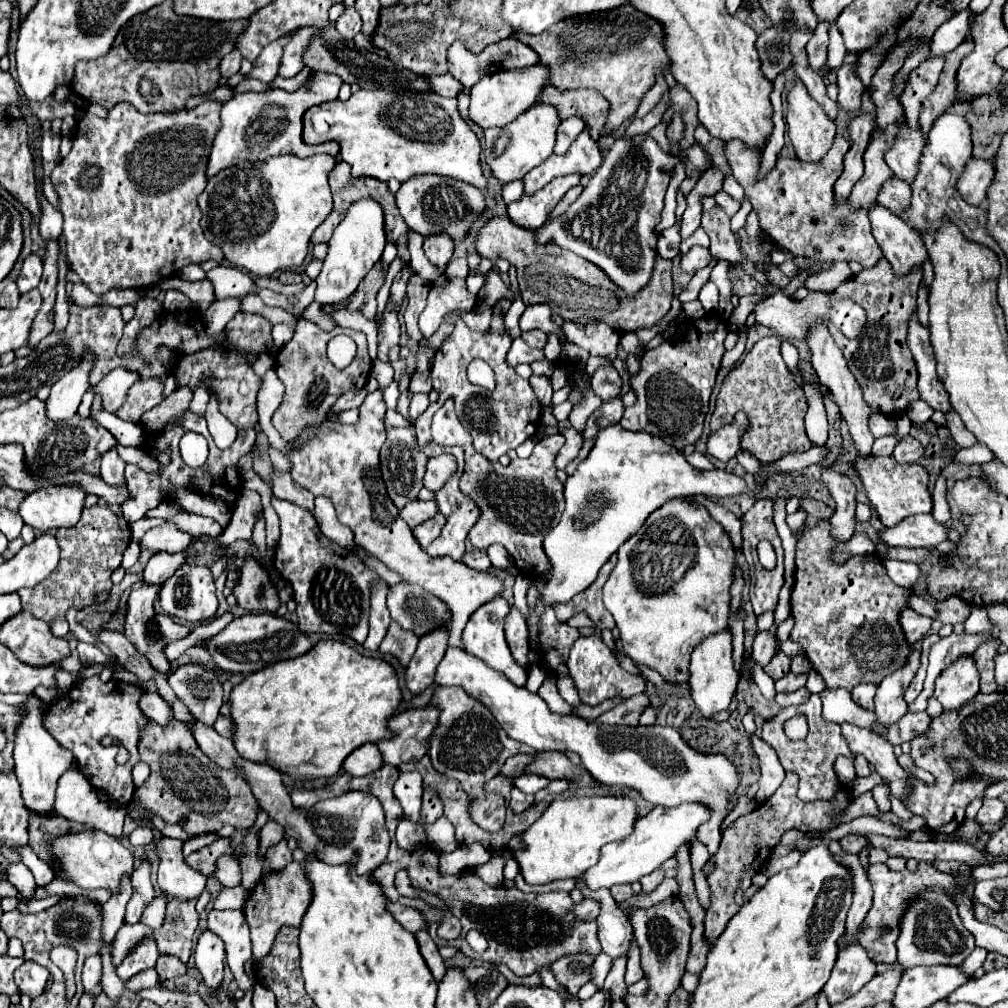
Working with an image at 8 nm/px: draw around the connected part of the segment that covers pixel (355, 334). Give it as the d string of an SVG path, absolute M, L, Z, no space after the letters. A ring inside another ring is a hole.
M300 319L298 325L296 325L296 331L294 331L294 337L284 347L280 347L278 353L276 353L274 371L276 371L278 379L284 383L286 391L284 391L284 399L282 399L280 407L272 415L274 429L278 429L278 433L282 435L284 441L296 439L296 435L300 435L300 431L308 423L324 421L326 409L332 407L342 393L346 393L348 389L366 385L370 369L372 369L372 361L368 357L366 335L362 331L352 331L352 329L344 329L344 327L338 327L338 325L332 331L322 331L316 323ZM338 333L350 335L358 345L358 353L346 369L334 367L326 357L326 345Z

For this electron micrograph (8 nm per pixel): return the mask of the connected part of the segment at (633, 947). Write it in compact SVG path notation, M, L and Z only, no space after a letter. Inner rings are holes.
M636 939L630 941L630 949L628 949L628 969L626 969L626 983L636 983L644 977L642 967L640 967L640 947L636 943Z

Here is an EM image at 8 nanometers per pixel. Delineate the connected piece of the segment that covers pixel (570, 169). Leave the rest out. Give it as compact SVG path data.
M584 129L564 155L552 153L540 167L534 167L524 177L524 191L536 193L554 177L576 173L576 171L580 171L582 175L592 175L598 171L600 165L602 165L602 149L598 141L590 137L590 131Z

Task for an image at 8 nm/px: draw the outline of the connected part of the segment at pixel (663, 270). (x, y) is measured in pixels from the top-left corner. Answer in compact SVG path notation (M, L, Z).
M494 217L478 235L476 249L482 257L488 259L504 258L518 271L518 283L522 291L524 303L546 303L550 305L552 313L560 315L562 319L570 319L574 323L590 323L602 321L610 325L618 333L636 331L640 327L654 327L660 323L672 303L672 261L656 255L654 273L636 295L628 295L612 283L612 279L588 259L570 253L556 243L540 245L536 241L534 229L524 229L512 223L508 217Z

